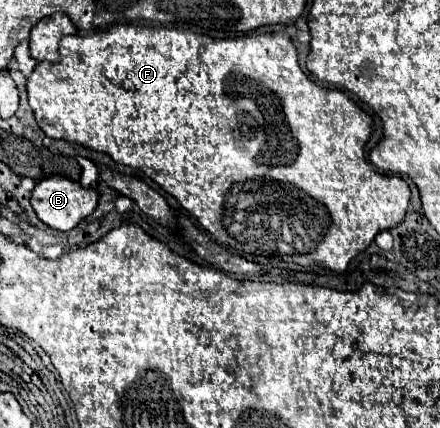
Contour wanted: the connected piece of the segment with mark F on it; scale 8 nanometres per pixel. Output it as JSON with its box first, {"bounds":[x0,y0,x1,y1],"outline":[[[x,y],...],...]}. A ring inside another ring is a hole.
{"bounds":[27,25,409,271],"outline":[[[115,25],[95,35],[67,35],[59,43],[59,63],[37,63],[27,81],[29,105],[35,113],[37,125],[51,139],[65,139],[87,149],[107,153],[113,161],[129,165],[151,177],[165,193],[173,195],[181,207],[197,217],[197,221],[223,245],[263,257],[277,257],[287,263],[313,265],[321,263],[333,271],[345,271],[349,261],[363,251],[379,231],[391,229],[405,217],[409,205],[409,187],[401,177],[381,175],[365,159],[365,143],[371,135],[371,117],[357,107],[343,91],[321,87],[313,83],[297,63],[297,51],[285,33],[259,33],[237,39],[211,39],[207,35],[141,25]]]}

